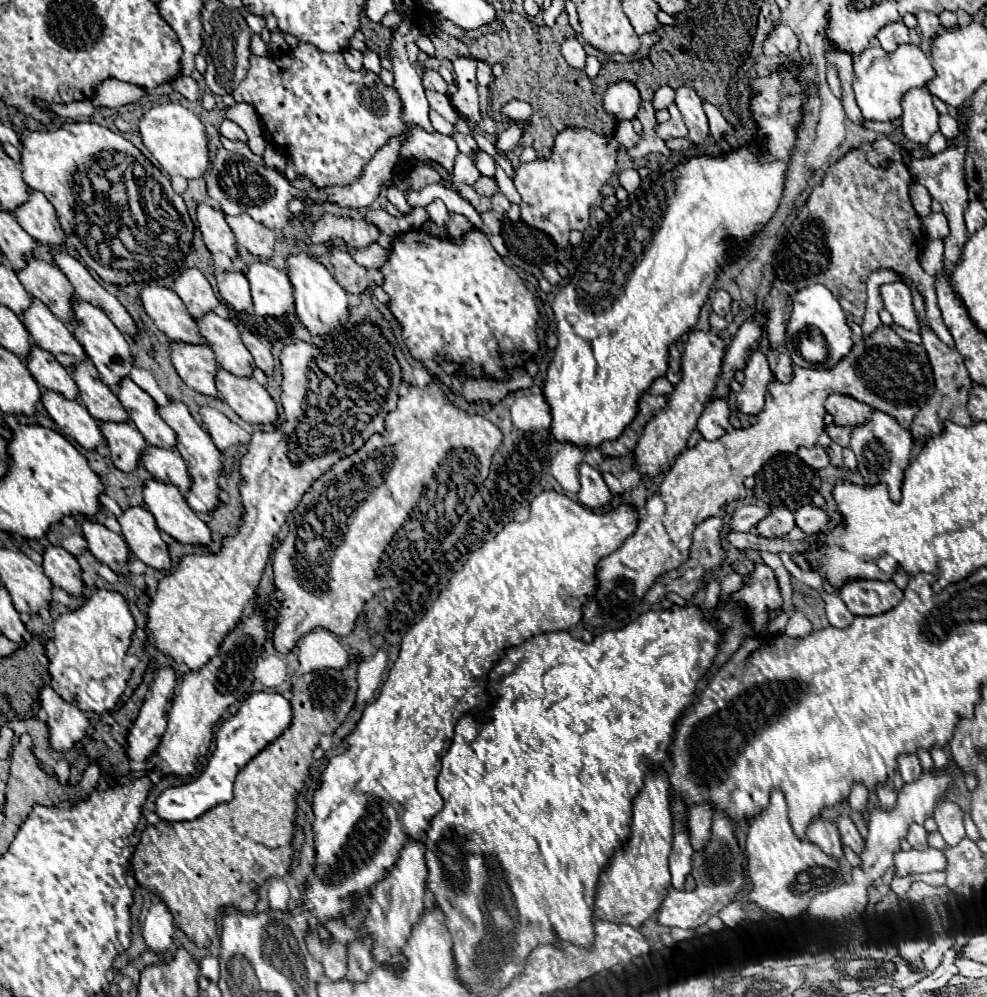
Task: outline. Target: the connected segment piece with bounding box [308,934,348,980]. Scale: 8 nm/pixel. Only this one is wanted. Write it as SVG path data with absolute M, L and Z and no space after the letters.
M308 936L308 948L312 952L312 956L316 956L316 960L322 962L326 976L330 980L342 980L346 976L346 962L348 962L348 954L346 954L346 946L340 942L330 940L330 946L324 946L320 942L318 936Z

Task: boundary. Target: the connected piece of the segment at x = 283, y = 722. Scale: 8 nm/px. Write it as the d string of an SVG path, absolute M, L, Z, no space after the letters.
M252 692L240 710L222 722L216 734L216 750L198 778L180 786L164 790L156 800L156 814L168 822L196 820L210 808L232 800L232 784L236 774L268 744L272 744L292 722L292 706L278 692Z

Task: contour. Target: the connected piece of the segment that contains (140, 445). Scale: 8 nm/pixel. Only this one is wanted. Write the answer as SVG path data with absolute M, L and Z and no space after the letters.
M104 422L100 424L100 428L112 452L114 466L124 472L132 472L138 466L142 452L148 448L148 442L144 440L144 436L138 432L134 424Z

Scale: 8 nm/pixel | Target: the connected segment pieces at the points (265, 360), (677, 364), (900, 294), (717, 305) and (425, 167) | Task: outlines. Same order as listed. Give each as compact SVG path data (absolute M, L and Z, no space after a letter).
M244 332L244 334L242 334L242 340L244 340L246 348L252 352L256 366L258 366L266 376L272 376L274 366L276 366L274 356L272 356L272 344L270 344L266 338L256 336L256 334L250 334L250 332Z
M670 346L670 358L668 358L668 372L666 372L666 378L672 386L676 386L680 380L682 380L682 362L680 362L680 350L678 346Z
M890 282L880 288L880 294L884 298L886 310L892 314L894 322L906 330L920 332L920 322L916 318L914 300L910 294L910 288L904 282Z
M716 290L714 294L714 312L726 316L730 312L730 294L726 290Z
M418 164L410 172L410 190L414 192L420 192L424 186L434 184L434 182L442 182L442 176L432 164Z

